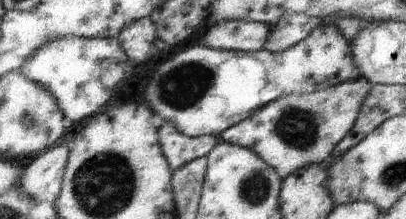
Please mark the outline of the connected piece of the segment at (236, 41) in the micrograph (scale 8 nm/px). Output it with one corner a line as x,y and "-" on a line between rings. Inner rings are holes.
221,21
202,35
202,45
214,50
255,52
263,49
268,34
269,25
262,22

